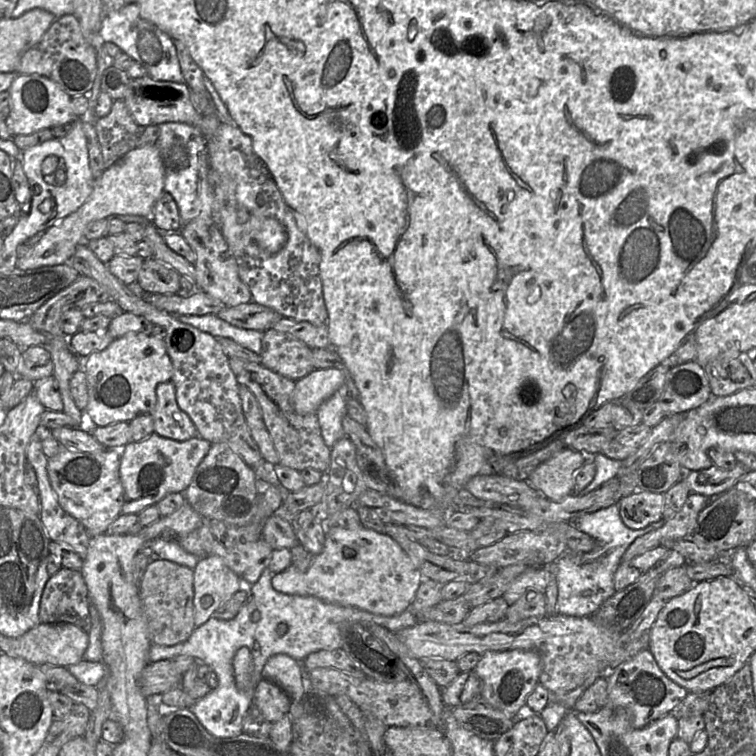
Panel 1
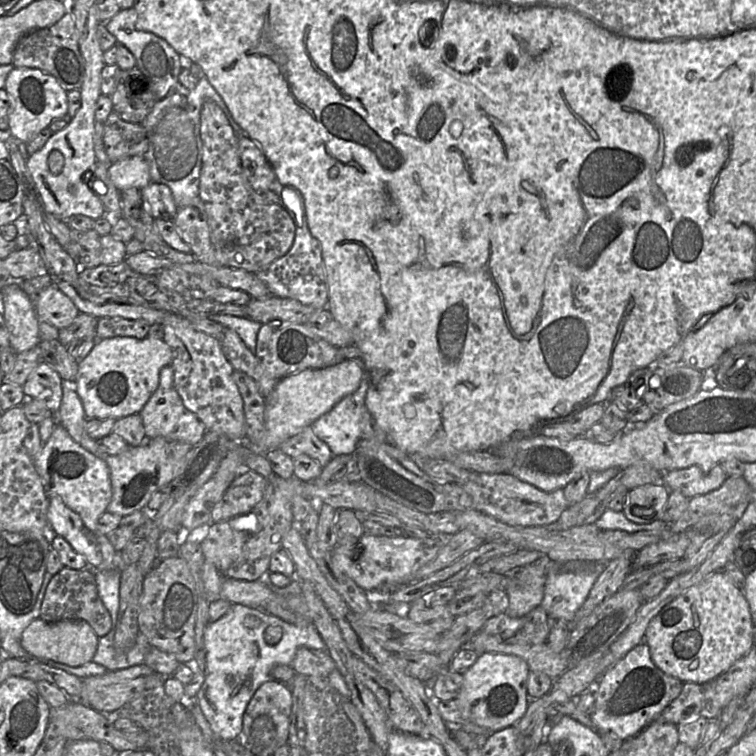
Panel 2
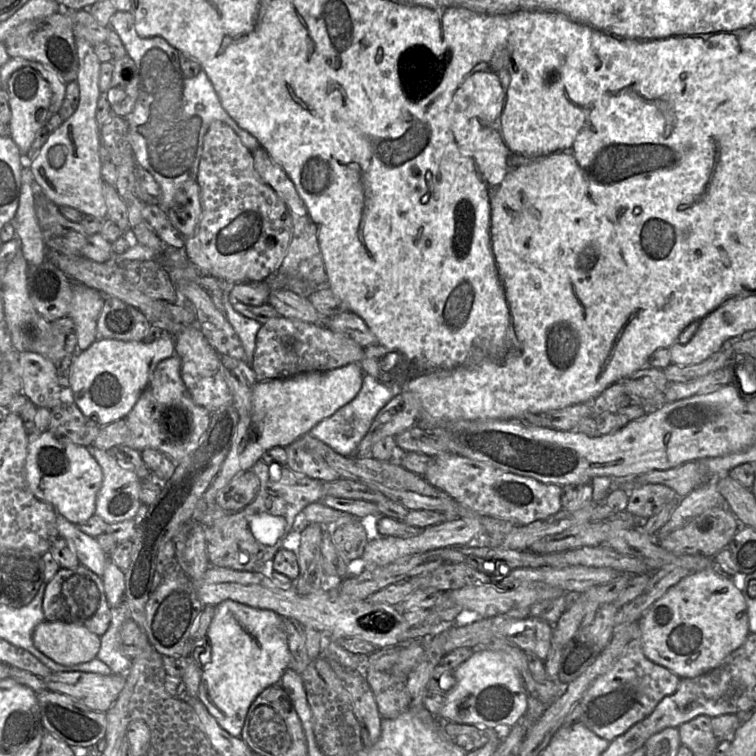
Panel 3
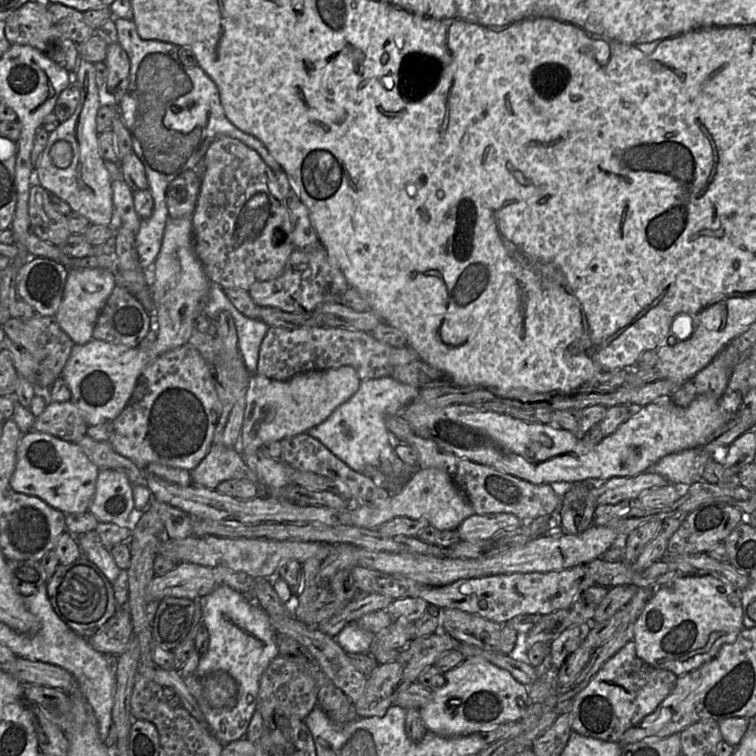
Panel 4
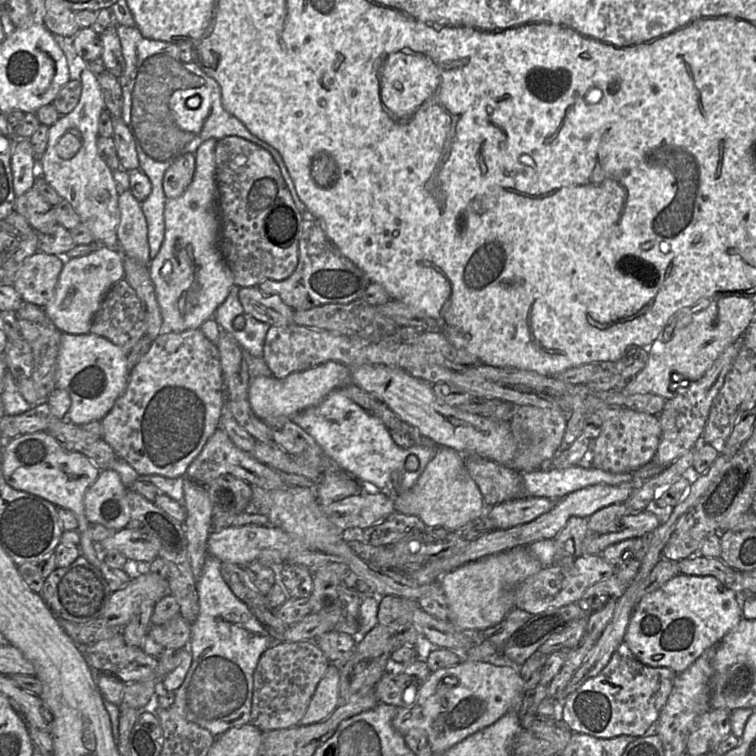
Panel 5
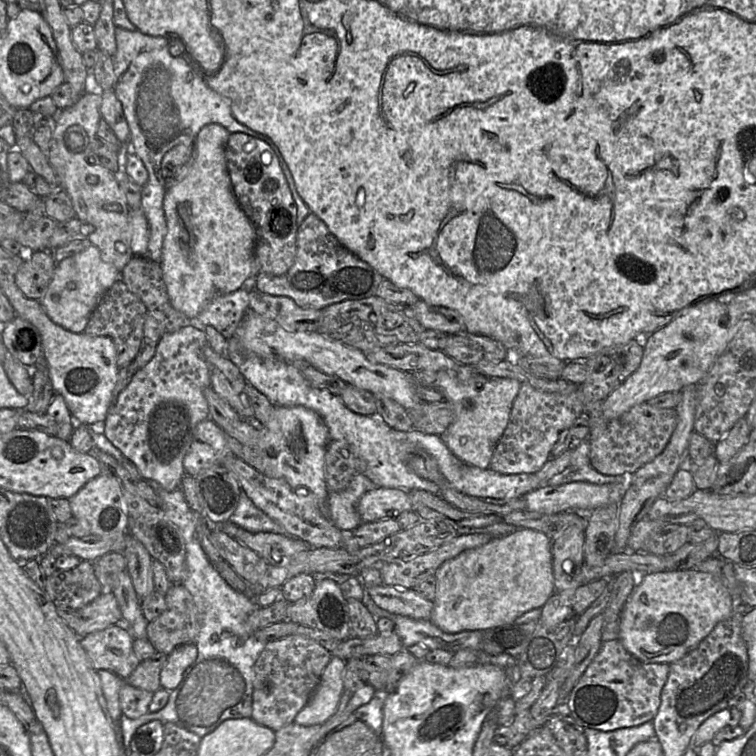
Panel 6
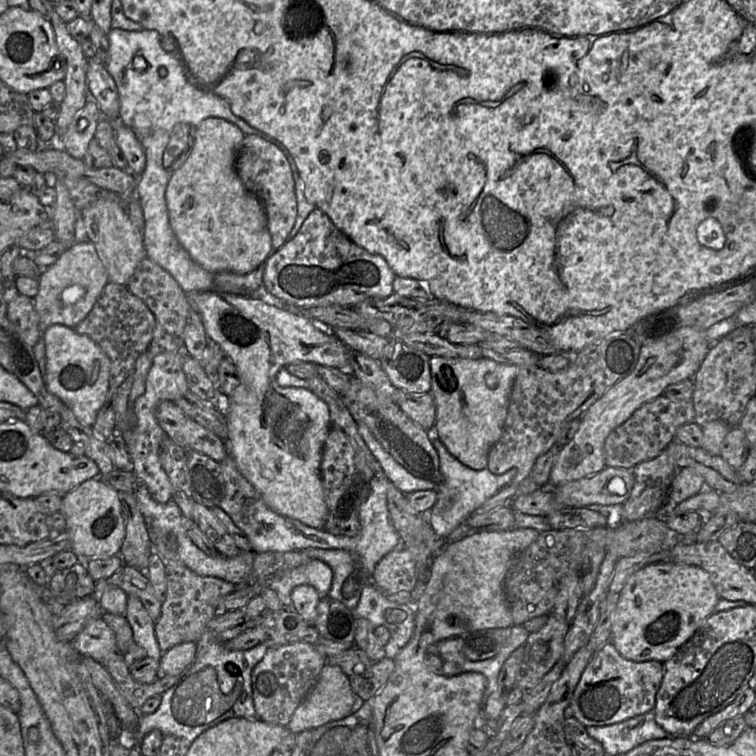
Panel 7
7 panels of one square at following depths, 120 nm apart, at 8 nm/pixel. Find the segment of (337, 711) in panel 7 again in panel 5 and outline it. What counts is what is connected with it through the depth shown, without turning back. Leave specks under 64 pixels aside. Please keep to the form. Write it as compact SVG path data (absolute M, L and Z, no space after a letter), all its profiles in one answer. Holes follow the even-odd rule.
M330 664L311 698L309 706L300 720L301 725L311 725L327 719L340 705L340 668Z

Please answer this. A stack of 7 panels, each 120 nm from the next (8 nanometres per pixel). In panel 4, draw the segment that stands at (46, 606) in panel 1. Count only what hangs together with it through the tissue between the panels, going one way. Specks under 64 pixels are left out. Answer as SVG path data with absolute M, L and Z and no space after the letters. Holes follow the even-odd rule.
M80 556L75 562L59 565L47 586L47 595L56 614L77 634L94 635L117 611L112 584L90 560Z

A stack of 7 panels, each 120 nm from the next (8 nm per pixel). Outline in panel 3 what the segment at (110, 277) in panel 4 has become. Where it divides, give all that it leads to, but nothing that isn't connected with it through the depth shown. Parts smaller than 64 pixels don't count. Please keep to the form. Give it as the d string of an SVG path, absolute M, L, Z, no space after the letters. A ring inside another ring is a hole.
M73 283L73 298L70 305L70 317L76 325L77 351L84 351L96 341L98 317L105 303L100 291Z

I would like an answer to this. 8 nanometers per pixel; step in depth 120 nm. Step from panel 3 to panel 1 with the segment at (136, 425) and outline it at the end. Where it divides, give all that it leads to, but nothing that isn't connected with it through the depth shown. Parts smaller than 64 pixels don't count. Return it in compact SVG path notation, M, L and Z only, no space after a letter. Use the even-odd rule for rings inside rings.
M172 381L159 383L156 388L156 405L151 412L154 432L177 441L198 436L198 431L189 415L177 403L175 385Z

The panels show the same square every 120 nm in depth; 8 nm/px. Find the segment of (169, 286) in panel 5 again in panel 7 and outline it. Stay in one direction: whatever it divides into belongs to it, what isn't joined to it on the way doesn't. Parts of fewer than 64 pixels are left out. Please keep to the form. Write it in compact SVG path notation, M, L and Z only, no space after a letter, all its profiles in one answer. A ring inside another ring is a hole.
M207 118L203 120L194 130L194 145L190 155L180 168L170 174L169 182L166 188L165 199L169 215L169 223L176 238L182 247L188 252L190 258L210 273L225 271L244 275L255 270L259 265L266 261L270 254L276 251L272 248L271 235L267 227L267 217L261 201L256 195L249 192L245 188L236 172L236 152L244 137L245 134L236 125L225 119Z

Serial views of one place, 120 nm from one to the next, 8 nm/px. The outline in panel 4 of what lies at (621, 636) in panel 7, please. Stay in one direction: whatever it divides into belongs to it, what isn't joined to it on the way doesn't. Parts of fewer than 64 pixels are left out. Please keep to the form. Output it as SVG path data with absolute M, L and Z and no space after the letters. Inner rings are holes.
M682 574L654 591L634 624L633 641L640 659L679 677L713 659L724 644L736 640L743 628L743 609L738 589L713 575Z

